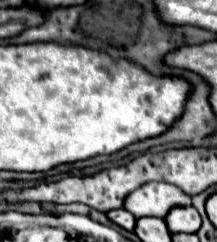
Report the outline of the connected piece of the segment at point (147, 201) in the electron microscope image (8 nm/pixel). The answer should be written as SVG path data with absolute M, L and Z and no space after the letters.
M149 182L131 192L125 200L125 208L135 216L159 216L165 218L167 212L175 206L189 206L191 196L185 194L179 186L167 182Z

